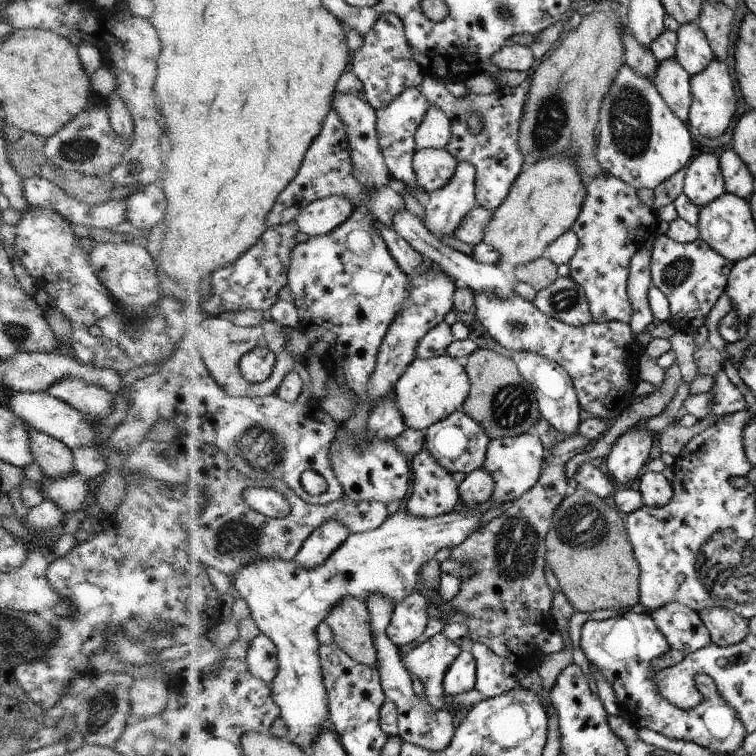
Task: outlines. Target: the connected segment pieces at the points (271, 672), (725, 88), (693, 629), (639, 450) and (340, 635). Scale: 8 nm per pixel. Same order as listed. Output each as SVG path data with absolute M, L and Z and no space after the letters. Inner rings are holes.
M260 634L251 642L246 662L254 676L272 684L281 668L276 642L270 636Z
M712 60L702 73L690 78L690 84L692 104L687 122L706 138L722 136L730 128L732 116L736 114L736 92L726 64L720 60Z
M672 602L648 614L663 632L672 649L688 655L711 643L710 630L699 612L683 603Z
M639 421L622 434L606 458L606 464L612 478L622 486L632 486L634 483L638 483L640 468L648 460L654 432L636 429L638 424L645 422Z
M345 599L325 622L332 626L337 644L349 656L380 670L379 648L368 603L361 599Z

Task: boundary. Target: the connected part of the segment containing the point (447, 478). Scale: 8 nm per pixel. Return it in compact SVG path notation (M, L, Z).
M428 448L413 458L414 493L408 503L415 516L438 517L452 513L460 500L458 484Z

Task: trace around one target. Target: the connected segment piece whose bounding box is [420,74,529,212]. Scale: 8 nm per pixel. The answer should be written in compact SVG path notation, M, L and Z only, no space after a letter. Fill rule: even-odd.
M427 74L420 89L451 121L451 140L445 149L458 158L459 163L466 162L475 169L475 198L479 207L492 212L496 211L507 199L515 180L526 166L525 157L520 148L520 132L525 114L524 100L529 90L520 85L517 87L502 85L492 94L469 93L464 97L455 98L445 88L444 82L434 75ZM472 110L485 120L485 128L480 135L472 135L467 128L467 116Z

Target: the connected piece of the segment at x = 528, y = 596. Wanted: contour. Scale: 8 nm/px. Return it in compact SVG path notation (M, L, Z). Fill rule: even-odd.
M574 434L556 444L548 451L545 458L544 472L539 477L539 483L525 495L515 499L501 516L490 520L486 526L474 532L463 544L456 546L450 552L450 560L473 567L473 575L461 580L460 591L449 602L452 613L464 614L464 625L468 628L469 638L474 642L482 642L487 648L494 650L500 657L507 658L520 669L534 670L544 664L545 654L535 637L542 633L544 626L556 626L551 607L554 592L546 584L544 566L547 556L547 536L553 526L553 516L566 496L566 478L564 464L580 452L584 451L589 441L583 436Z

